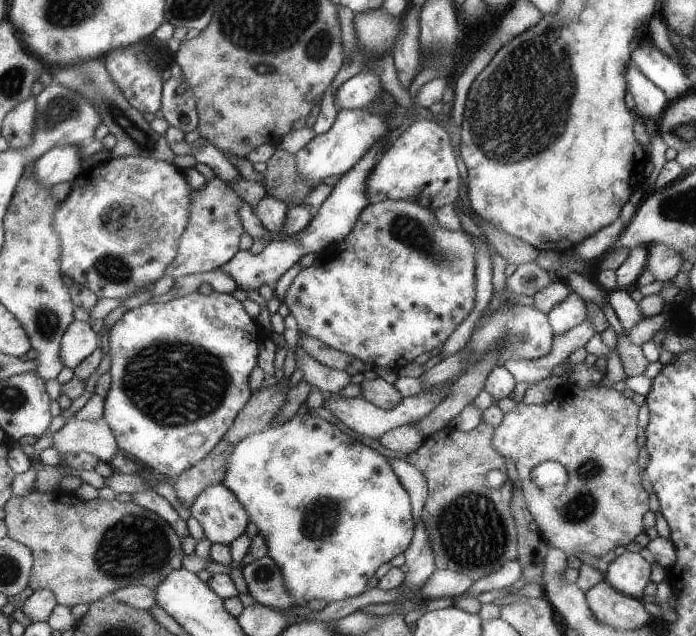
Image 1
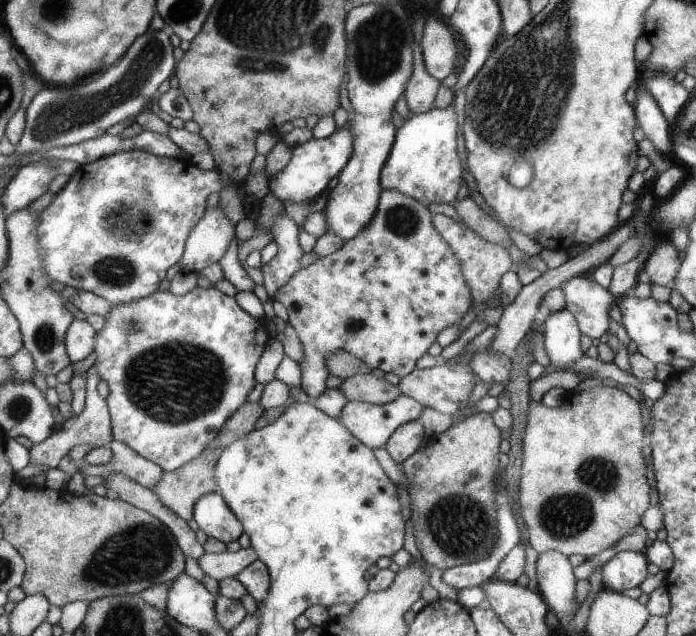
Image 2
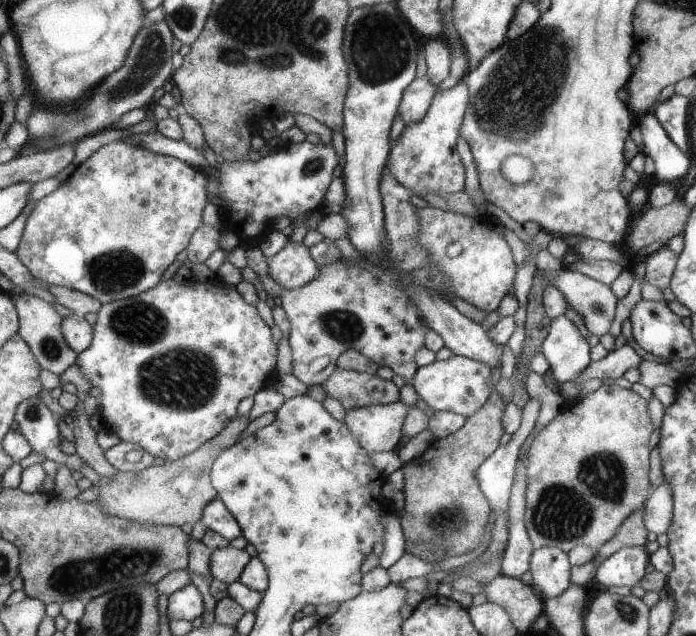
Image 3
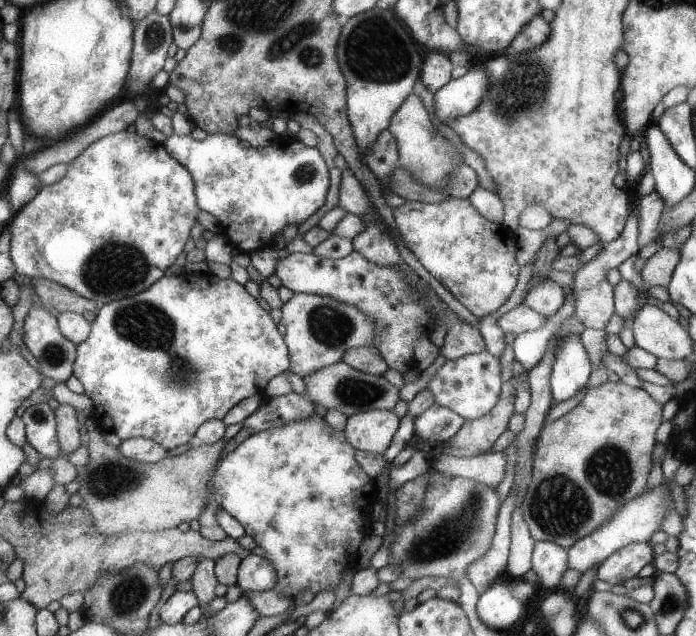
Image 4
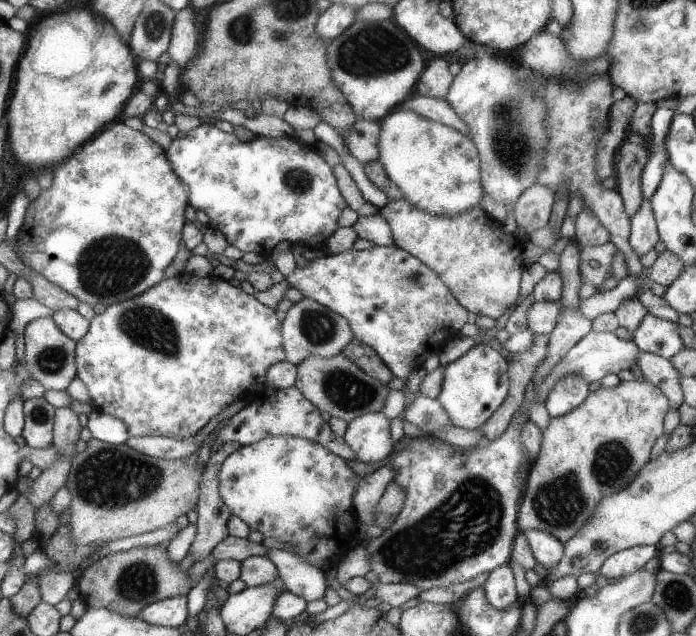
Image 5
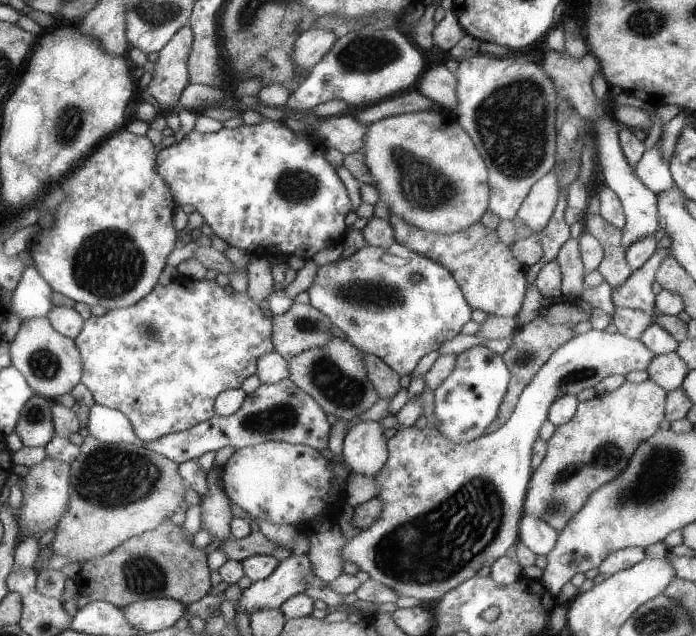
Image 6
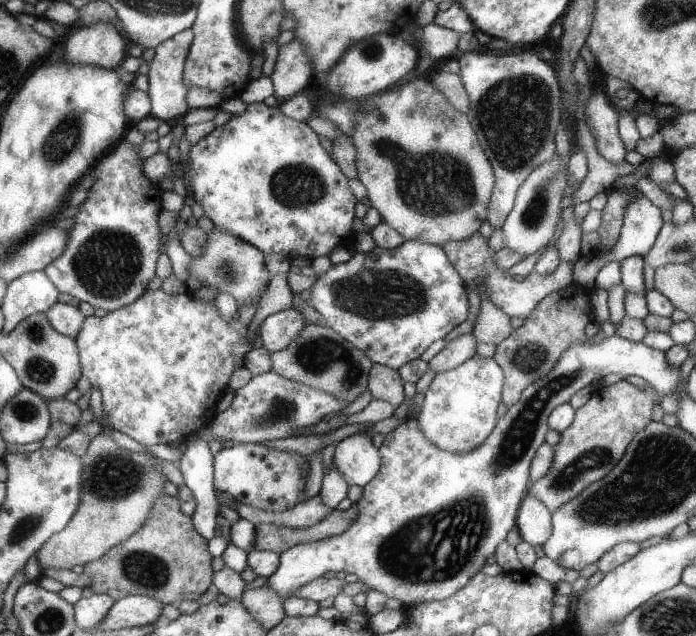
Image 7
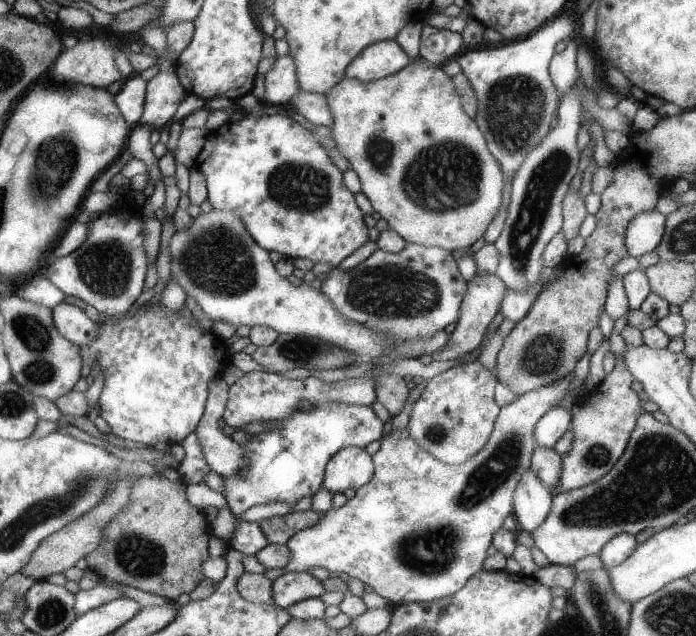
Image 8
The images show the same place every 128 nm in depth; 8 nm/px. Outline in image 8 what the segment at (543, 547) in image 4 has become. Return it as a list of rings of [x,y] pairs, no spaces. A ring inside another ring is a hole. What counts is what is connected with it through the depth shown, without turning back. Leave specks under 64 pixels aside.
[[[531,468],[522,474],[518,486],[515,487],[513,496],[513,517],[521,530],[530,533],[547,516],[550,509],[552,496],[549,489],[532,473]]]

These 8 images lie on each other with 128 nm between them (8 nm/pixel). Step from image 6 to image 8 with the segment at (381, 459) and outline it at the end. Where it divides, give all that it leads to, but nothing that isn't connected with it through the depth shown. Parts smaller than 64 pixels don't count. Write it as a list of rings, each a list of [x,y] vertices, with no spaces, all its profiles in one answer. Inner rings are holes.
[[[345,447],[335,452],[326,464],[322,487],[332,493],[342,493],[347,488],[359,488],[373,478],[374,464],[363,448]]]

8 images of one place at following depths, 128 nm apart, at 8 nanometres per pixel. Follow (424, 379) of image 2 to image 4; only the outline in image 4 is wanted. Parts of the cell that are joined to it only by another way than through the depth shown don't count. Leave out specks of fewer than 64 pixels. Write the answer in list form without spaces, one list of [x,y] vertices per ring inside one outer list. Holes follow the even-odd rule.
[[[487,351],[469,353],[456,359],[447,359],[426,382],[426,388],[436,404],[452,410],[464,420],[473,420],[486,415],[498,402],[502,386],[499,370],[499,359]]]

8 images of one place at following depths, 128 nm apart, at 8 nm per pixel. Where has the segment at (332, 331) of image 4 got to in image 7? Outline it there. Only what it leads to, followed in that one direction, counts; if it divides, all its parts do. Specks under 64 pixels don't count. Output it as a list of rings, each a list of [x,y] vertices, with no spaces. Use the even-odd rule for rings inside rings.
[[[294,308],[266,316],[259,327],[261,346],[270,353],[284,349],[309,322]]]

